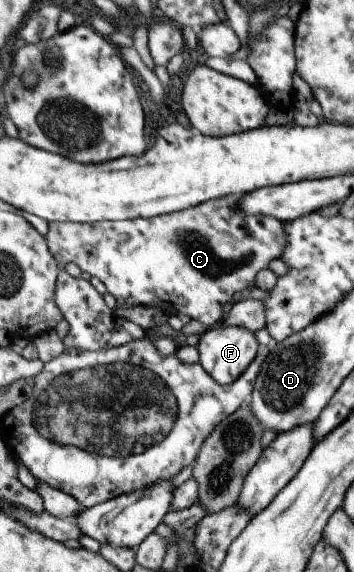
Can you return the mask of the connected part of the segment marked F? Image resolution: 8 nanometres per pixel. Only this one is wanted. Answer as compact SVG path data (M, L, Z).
M217 325L201 334L197 345L200 351L200 364L219 384L227 385L233 383L256 361L259 343L256 332L251 331L249 328Z

